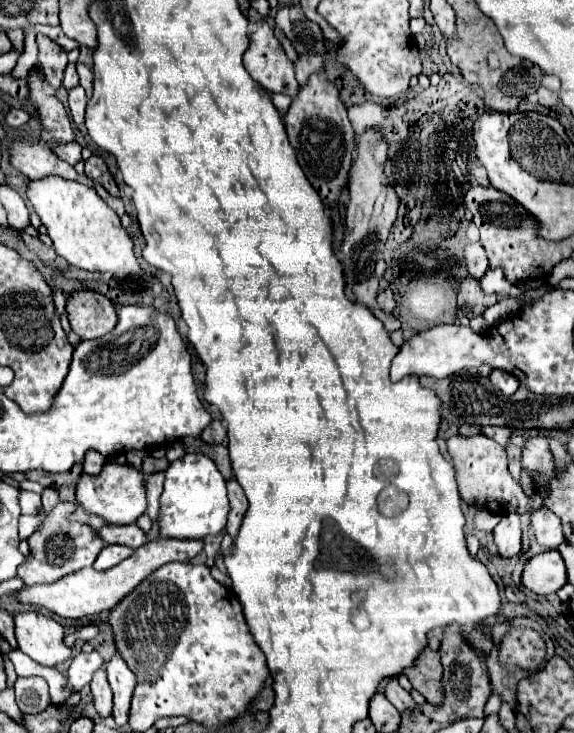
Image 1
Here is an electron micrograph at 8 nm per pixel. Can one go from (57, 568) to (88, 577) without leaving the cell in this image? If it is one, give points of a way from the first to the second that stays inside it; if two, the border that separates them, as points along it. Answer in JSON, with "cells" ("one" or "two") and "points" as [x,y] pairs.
{"cells":"two","points":[[25,585],[50,584],[57,580],[62,580],[73,572],[81,571],[83,568],[94,567]]}

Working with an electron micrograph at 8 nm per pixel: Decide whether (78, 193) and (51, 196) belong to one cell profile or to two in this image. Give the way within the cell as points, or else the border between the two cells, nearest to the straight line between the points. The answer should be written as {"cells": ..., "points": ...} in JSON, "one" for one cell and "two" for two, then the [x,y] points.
{"cells":"one","points":[[65,204]]}

